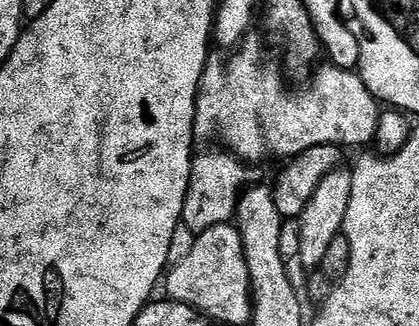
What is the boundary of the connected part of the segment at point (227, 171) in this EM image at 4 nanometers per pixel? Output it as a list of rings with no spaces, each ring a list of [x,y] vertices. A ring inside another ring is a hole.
[[[219,148],[197,152],[192,159],[192,174],[188,180],[182,218],[183,228],[188,228],[192,235],[204,233],[210,227],[229,224],[235,218],[236,207],[249,184],[249,166],[227,148]]]

